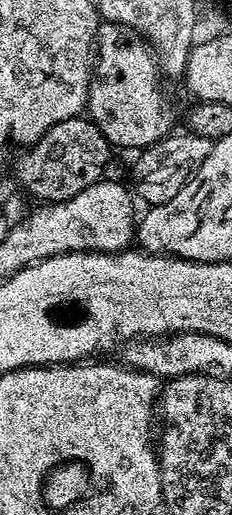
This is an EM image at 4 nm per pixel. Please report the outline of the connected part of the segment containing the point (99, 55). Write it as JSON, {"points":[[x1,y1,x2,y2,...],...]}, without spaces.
{"points":[[101,20,96,32,96,48,94,50,94,64,92,78,88,80,88,103,86,113,94,122,98,130,117,150,133,149,139,151,158,143,163,137,173,132,172,124,176,121,176,113,160,86,162,72,157,64,157,56,149,42,139,35,133,35,123,25,115,25,112,21]]}

